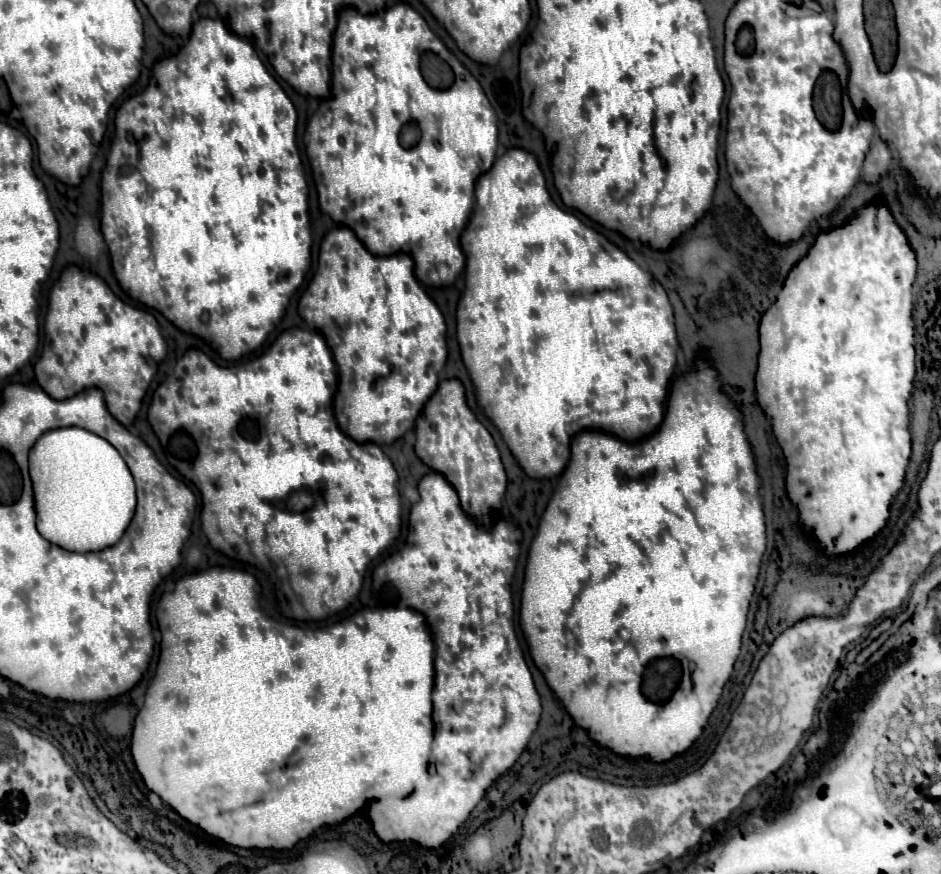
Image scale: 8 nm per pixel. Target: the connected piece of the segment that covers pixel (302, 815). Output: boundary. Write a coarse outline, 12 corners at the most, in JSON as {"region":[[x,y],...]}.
{"region":[[237,568],[157,606],[149,790],[289,850],[433,742],[413,608],[323,628]]}

